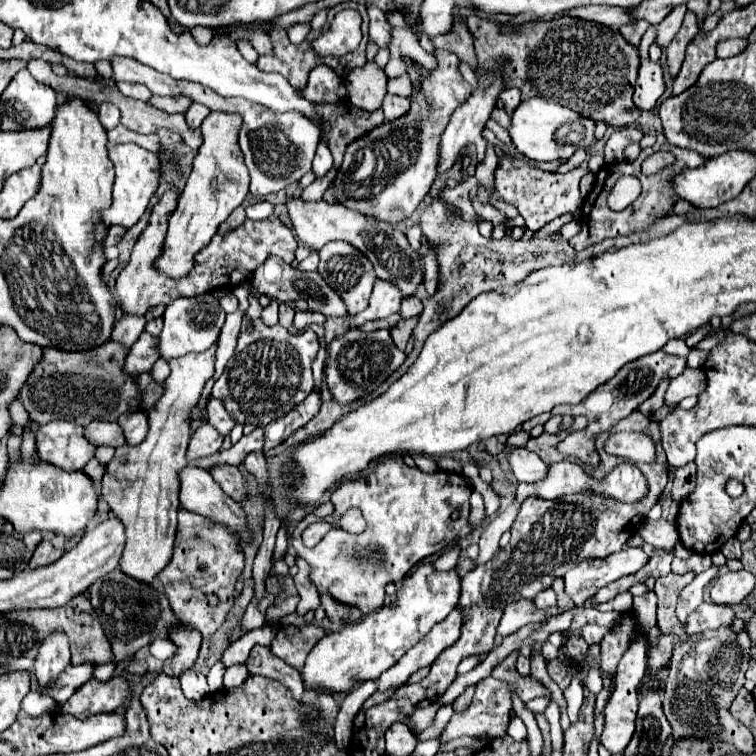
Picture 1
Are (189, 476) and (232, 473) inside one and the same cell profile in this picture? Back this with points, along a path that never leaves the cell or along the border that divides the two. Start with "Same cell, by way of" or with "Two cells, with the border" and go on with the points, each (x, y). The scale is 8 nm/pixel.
Two cells, with the border (209, 470), (210, 475), (221, 487), (221, 490), (228, 497), (234, 499), (234, 501), (240, 502)

